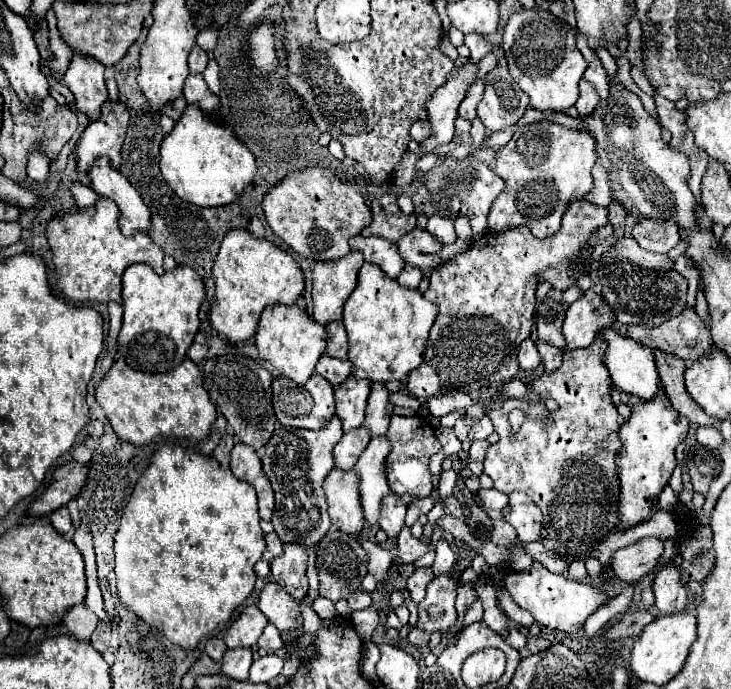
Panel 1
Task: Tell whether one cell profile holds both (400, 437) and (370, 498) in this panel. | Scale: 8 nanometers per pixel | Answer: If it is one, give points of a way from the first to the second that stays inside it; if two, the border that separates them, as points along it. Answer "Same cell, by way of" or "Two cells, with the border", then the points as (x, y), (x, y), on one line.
Two cells, with the border (386, 435), (392, 444), (392, 450), (389, 454), (389, 457), (387, 458), (386, 467), (387, 480), (391, 492)

